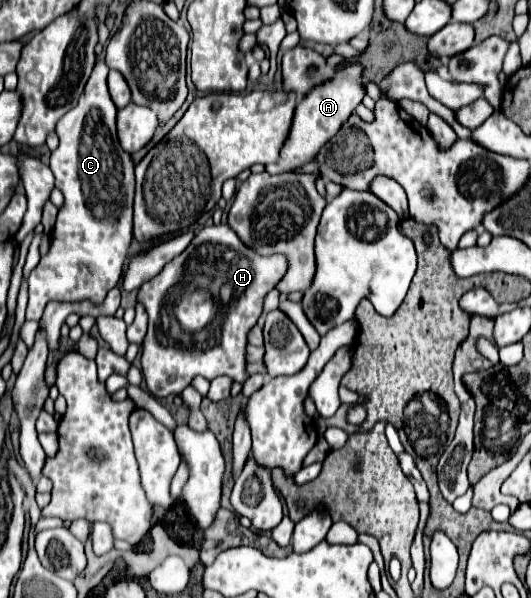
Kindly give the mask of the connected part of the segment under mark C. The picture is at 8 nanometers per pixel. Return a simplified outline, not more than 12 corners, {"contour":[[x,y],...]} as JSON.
{"contour":[[103,60],[51,152],[65,204],[29,276],[103,304],[133,242],[133,158]]}

